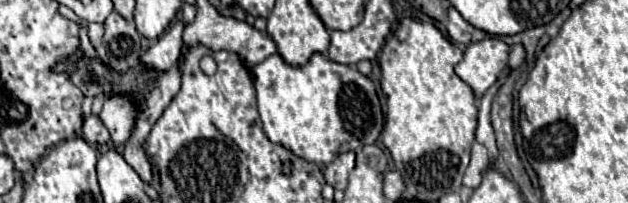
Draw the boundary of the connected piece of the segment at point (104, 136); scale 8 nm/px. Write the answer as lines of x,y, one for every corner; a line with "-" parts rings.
91,115
91,117
85,119
85,123
83,123
83,139
85,139
93,149
107,145
109,133
107,133
107,129
101,125
101,119
99,119
99,117

